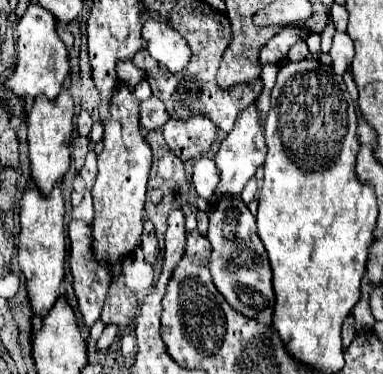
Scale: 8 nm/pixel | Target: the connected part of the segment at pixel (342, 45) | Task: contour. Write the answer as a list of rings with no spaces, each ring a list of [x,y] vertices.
[[[336,31],[329,55],[333,57],[333,71],[343,75],[355,54],[354,44],[346,32]]]

